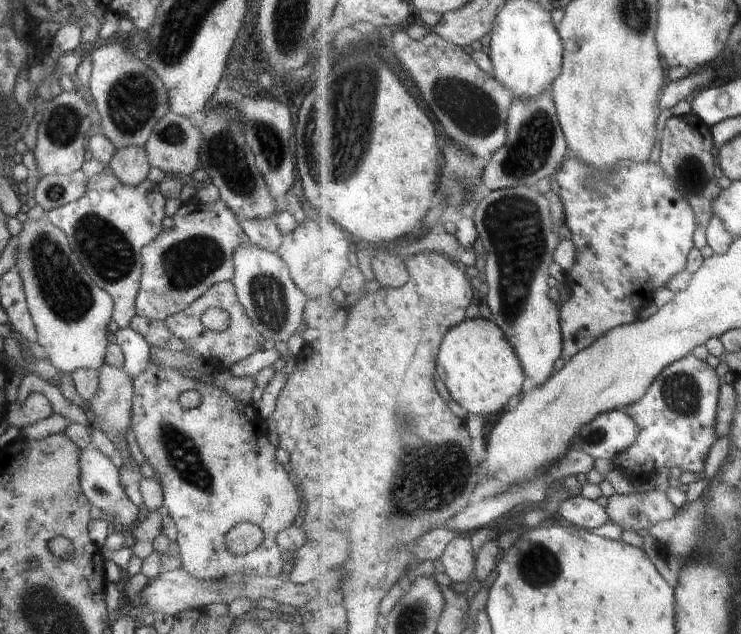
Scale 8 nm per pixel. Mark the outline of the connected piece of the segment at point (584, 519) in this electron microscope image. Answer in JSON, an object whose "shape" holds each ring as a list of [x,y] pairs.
{"shape":[[[582,495],[565,502],[559,514],[584,528],[598,528],[598,526],[604,526],[608,520],[610,521],[607,508],[604,508],[600,502]]]}

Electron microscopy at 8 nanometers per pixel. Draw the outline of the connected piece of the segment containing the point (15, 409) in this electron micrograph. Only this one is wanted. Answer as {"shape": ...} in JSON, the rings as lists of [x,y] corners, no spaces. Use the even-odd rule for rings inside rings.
{"shape":[[[31,391],[27,394],[24,403],[15,402],[6,406],[4,424],[22,427],[47,419],[52,412],[52,406],[46,396],[40,392]]]}

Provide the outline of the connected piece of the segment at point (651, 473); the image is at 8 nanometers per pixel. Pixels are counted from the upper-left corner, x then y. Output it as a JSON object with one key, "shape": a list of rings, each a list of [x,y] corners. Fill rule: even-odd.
{"shape":[[[694,353],[682,360],[672,363],[664,369],[662,375],[656,379],[651,391],[639,402],[628,407],[626,411],[640,423],[641,435],[633,447],[619,456],[620,470],[635,485],[650,482],[658,476],[664,468],[679,467],[684,472],[704,474],[708,456],[718,442],[719,436],[719,410],[722,400],[722,384],[720,376],[709,361],[702,360]]]}

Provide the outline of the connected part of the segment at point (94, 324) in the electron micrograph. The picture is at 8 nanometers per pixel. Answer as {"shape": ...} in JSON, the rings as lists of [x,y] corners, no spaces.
{"shape":[[[46,215],[38,221],[27,220],[23,224],[23,230],[19,234],[18,242],[17,264],[15,270],[17,270],[18,274],[22,277],[23,280],[23,289],[25,292],[27,309],[31,314],[34,326],[37,330],[38,344],[44,348],[46,354],[48,354],[49,361],[59,371],[61,370],[62,372],[68,374],[72,374],[75,370],[78,369],[92,369],[98,371],[98,368],[100,368],[105,362],[104,357],[106,352],[106,345],[109,342],[106,334],[108,334],[108,323],[110,320],[112,320],[112,311],[114,308],[112,297],[105,290],[102,290],[99,286],[96,286],[96,284],[92,282],[92,279],[83,269],[82,264],[80,264],[78,257],[75,255],[75,252],[70,248],[69,240],[64,234],[64,231],[61,228],[58,228],[56,225],[53,225],[46,218]]]}

